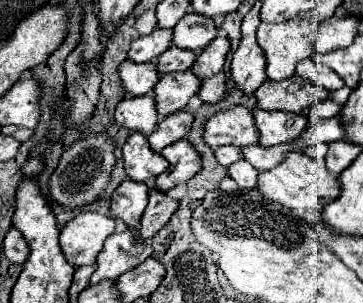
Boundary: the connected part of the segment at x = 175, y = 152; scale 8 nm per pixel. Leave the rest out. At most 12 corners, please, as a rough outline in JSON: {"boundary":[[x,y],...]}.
{"boundary":[[187,138],[163,148],[169,168],[153,188],[167,192],[201,170]]}

